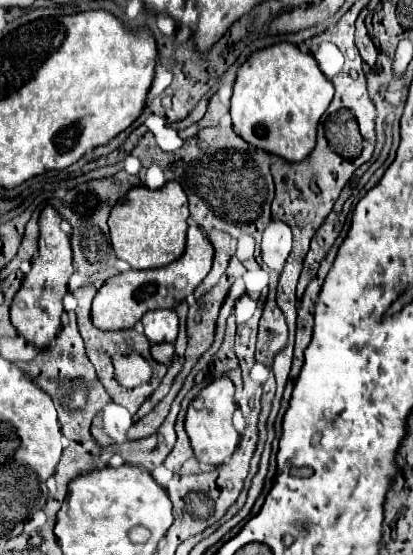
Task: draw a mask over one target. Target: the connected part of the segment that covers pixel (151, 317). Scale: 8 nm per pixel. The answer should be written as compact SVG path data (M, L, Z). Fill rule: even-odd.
M153 310L145 312L141 318L141 324L145 328L145 336L151 344L161 342L175 342L179 320L173 310Z

